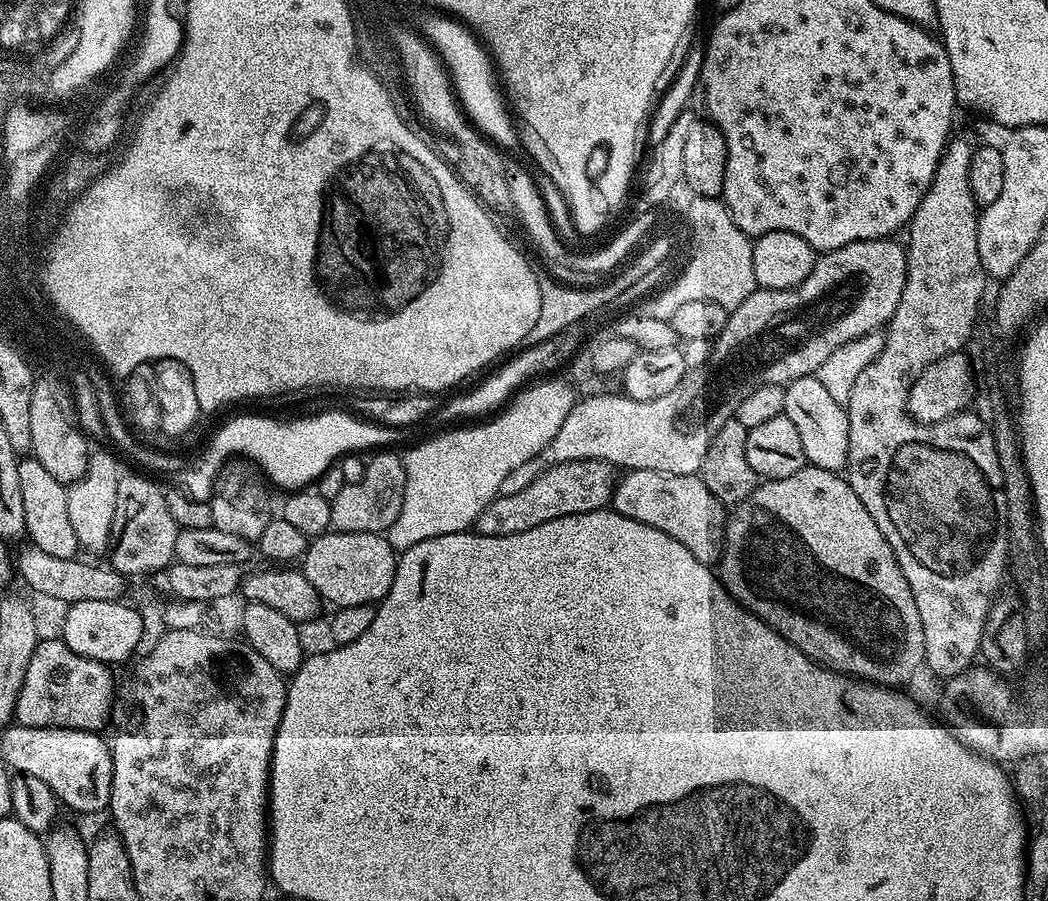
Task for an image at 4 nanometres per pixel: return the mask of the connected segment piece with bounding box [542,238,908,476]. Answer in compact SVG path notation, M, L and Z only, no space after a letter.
M885 238L882 240L850 242L850 246L842 246L833 252L823 253L817 259L814 270L810 270L808 277L797 288L787 288L786 290L760 288L751 292L737 308L729 311L726 326L722 330L722 334L716 337L712 345L712 353L705 367L689 368L688 373L682 378L682 382L678 382L678 386L674 386L674 390L670 390L670 394L665 394L662 398L654 398L654 402L638 402L634 398L623 394L617 396L585 396L577 399L576 403L572 405L570 414L566 414L566 420L562 422L562 428L558 430L558 434L554 434L554 438L544 448L543 459L546 458L545 461L548 464L561 464L562 462L574 462L575 460L601 460L620 470L631 470L633 468L658 470L662 474L682 474L683 476L699 473L702 462L706 458L706 450L710 450L710 442L714 442L714 434L718 434L718 430L722 430L722 426L726 426L726 422L735 417L736 407L742 402L742 398L746 398L746 394L758 390L758 386L766 386L767 384L787 386L792 380L819 373L822 362L826 362L826 358L830 358L830 354L834 354L834 350L838 350L838 346L846 346L846 342L862 338L866 334L883 329L887 325L888 319L894 314L894 310L898 310L898 302L902 302L902 286L906 286L908 254L905 245L901 241L899 244L898 241L899 239L896 238Z

